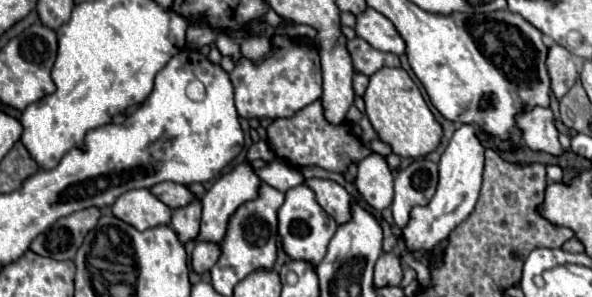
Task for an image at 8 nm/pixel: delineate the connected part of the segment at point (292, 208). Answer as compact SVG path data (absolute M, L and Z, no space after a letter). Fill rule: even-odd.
M306 185L294 187L286 191L286 201L278 211L278 233L282 237L284 243L284 251L292 257L292 259L302 259L302 261L310 261L312 265L320 263L324 259L326 247L332 239L332 235L336 233L338 225L336 221L332 221L332 217L328 217L324 213L324 209L316 203L314 191Z

